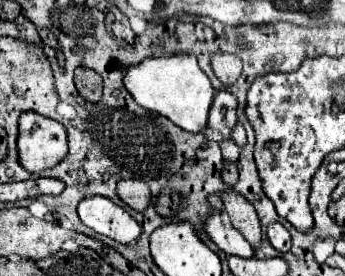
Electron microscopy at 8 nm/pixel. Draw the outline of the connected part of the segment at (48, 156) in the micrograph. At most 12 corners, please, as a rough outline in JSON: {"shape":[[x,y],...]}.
{"shape":[[22,113],[20,163],[30,173],[68,155],[66,127]]}

